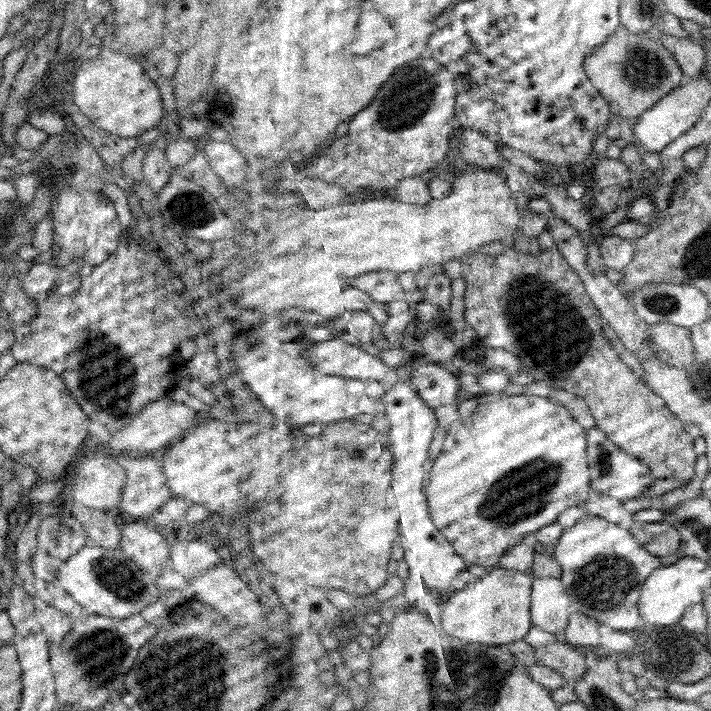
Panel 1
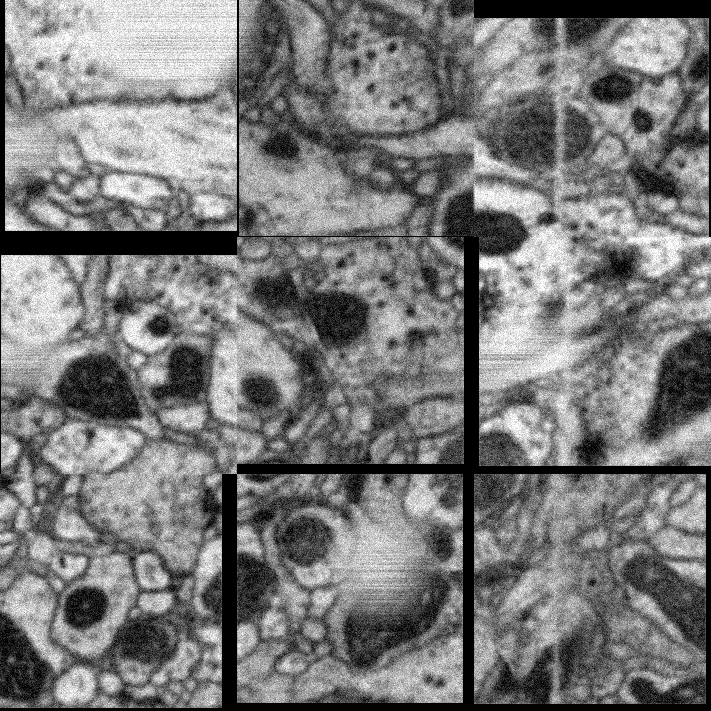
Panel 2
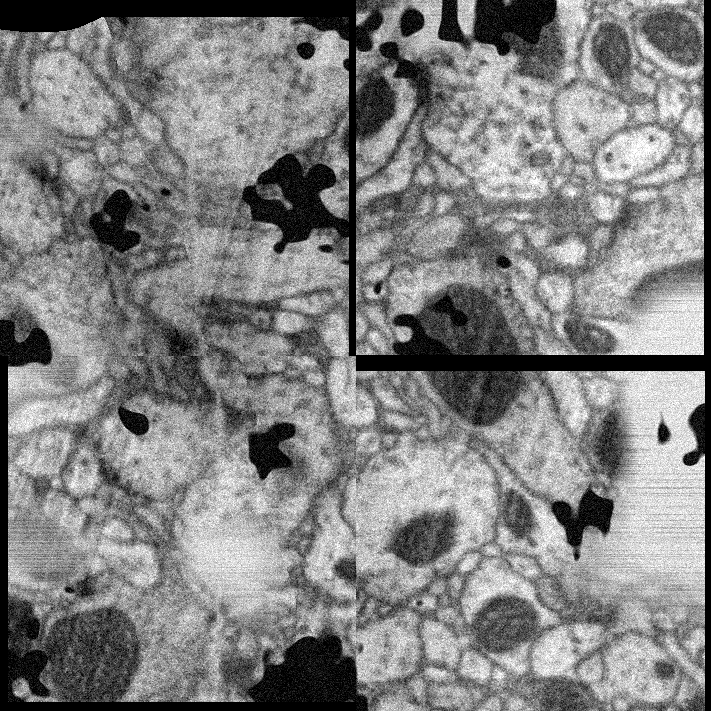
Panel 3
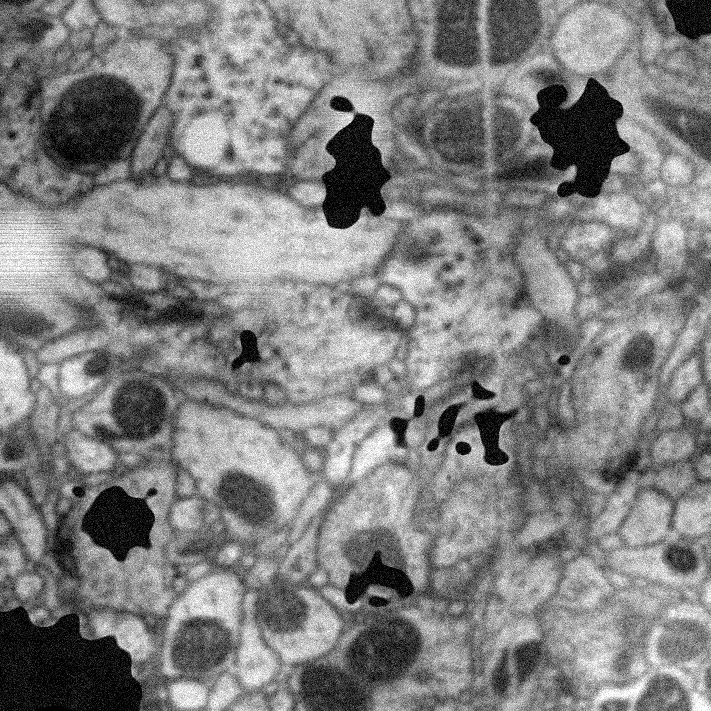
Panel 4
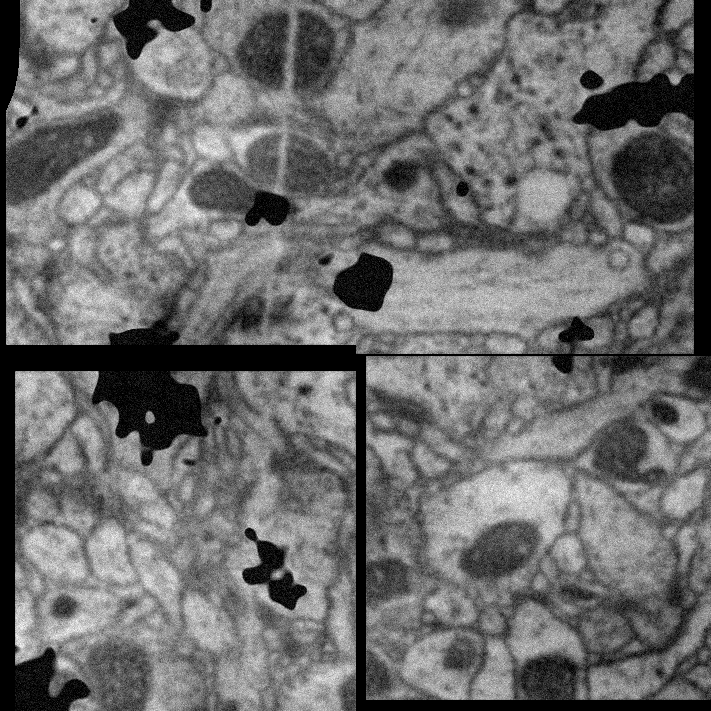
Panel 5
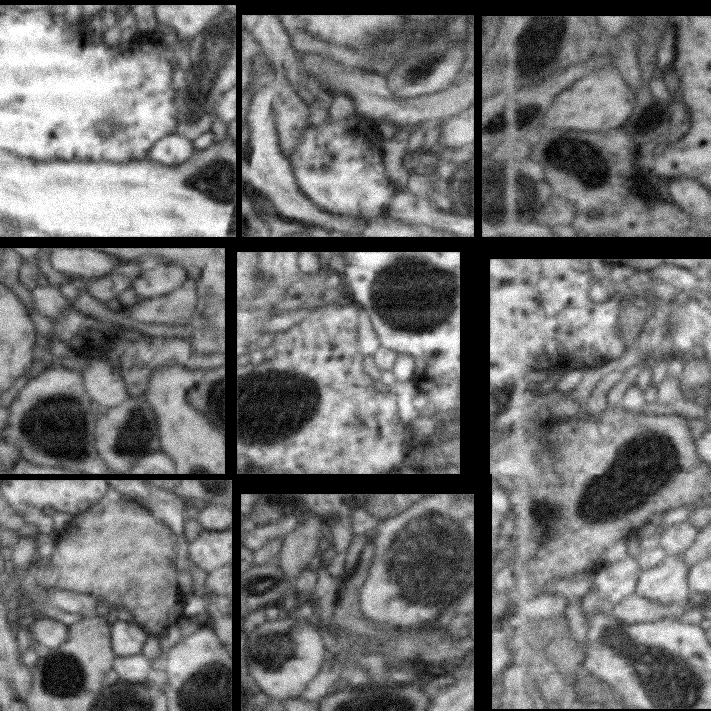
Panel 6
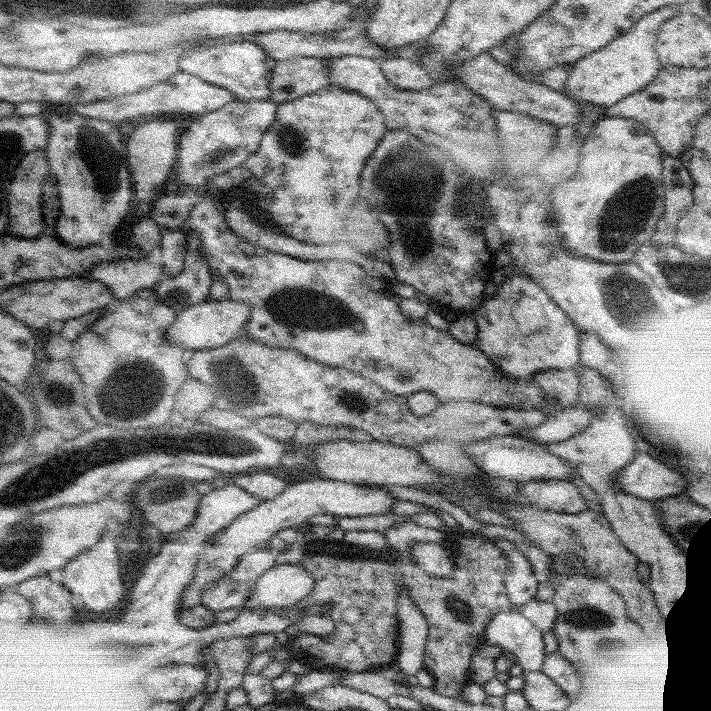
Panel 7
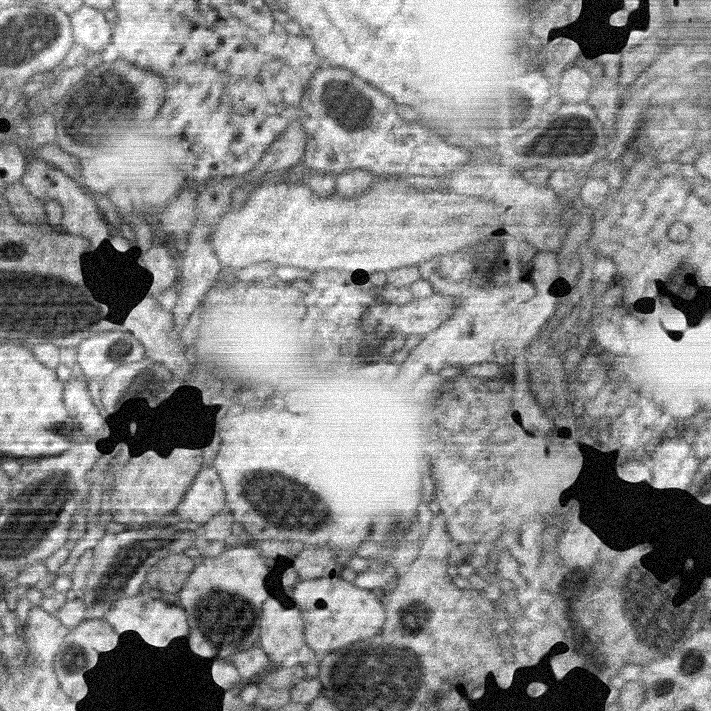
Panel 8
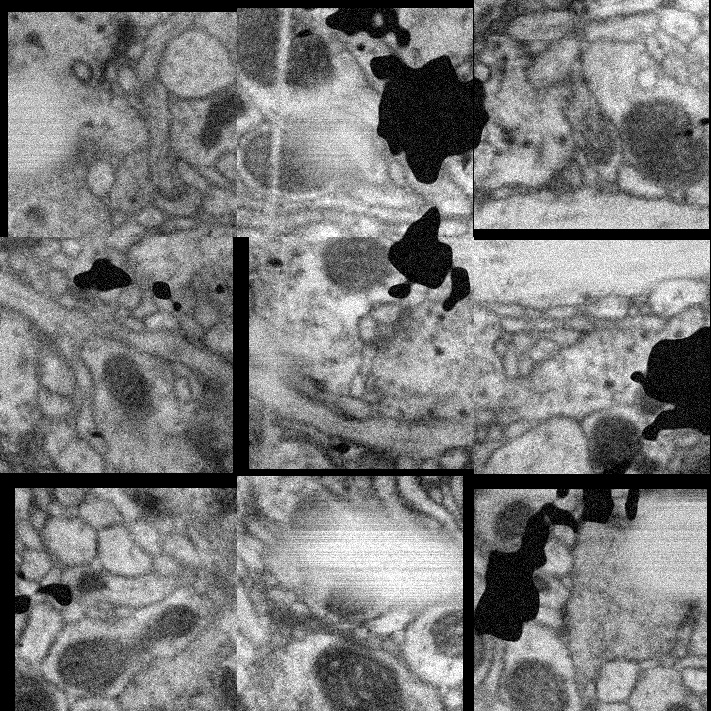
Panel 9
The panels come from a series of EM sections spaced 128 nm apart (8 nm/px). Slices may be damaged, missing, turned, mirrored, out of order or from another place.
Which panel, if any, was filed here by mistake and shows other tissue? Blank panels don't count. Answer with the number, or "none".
7

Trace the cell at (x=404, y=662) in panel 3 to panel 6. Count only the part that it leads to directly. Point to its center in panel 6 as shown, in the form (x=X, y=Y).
(x=282, y=656)

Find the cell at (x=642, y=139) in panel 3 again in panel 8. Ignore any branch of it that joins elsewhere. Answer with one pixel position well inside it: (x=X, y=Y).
(x=103, y=172)

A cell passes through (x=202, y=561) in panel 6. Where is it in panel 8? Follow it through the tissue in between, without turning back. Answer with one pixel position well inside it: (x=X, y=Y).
(x=203, y=499)

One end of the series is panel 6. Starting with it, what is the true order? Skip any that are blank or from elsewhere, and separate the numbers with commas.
6, 2, 9, 4, 5, 8, 1, 3

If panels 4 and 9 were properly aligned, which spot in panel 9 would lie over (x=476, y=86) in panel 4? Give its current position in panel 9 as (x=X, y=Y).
(x=288, y=111)

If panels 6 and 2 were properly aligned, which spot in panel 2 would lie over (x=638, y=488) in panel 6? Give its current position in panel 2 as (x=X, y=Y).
(x=684, y=425)

